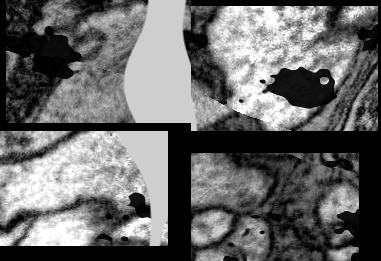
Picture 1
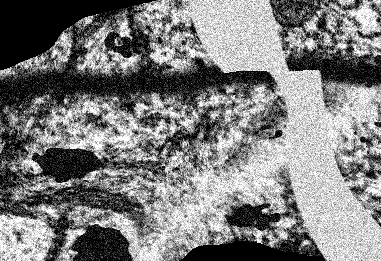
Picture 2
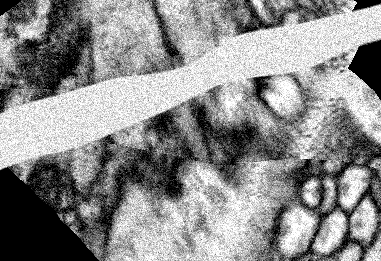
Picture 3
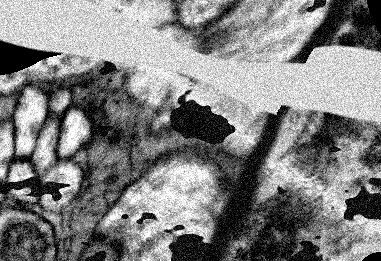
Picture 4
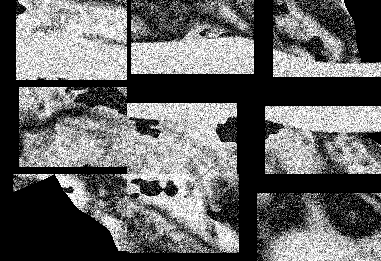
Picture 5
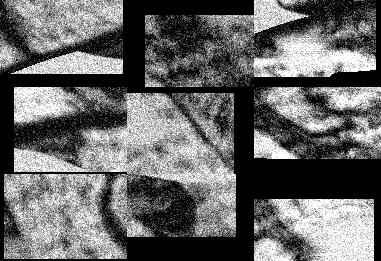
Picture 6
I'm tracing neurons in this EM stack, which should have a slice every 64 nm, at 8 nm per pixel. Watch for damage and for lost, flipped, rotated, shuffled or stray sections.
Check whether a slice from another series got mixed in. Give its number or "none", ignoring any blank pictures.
2

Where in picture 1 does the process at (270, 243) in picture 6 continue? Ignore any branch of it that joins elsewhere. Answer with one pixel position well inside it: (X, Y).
(345, 205)

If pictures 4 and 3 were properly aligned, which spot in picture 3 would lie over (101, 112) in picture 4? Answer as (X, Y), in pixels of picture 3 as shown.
(287, 172)

